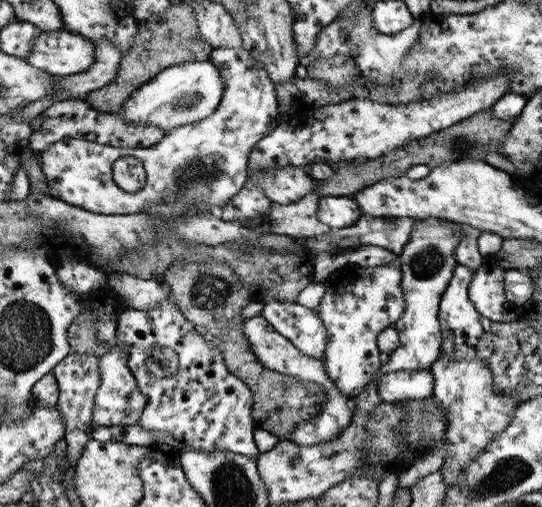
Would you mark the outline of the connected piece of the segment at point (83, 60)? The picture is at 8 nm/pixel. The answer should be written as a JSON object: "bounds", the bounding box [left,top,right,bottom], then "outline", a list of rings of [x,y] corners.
{"bounds":[25,29,97,74],"outline":[[[60,29],[41,31],[25,61],[48,74],[80,74],[93,66],[97,48],[90,39]]]}

